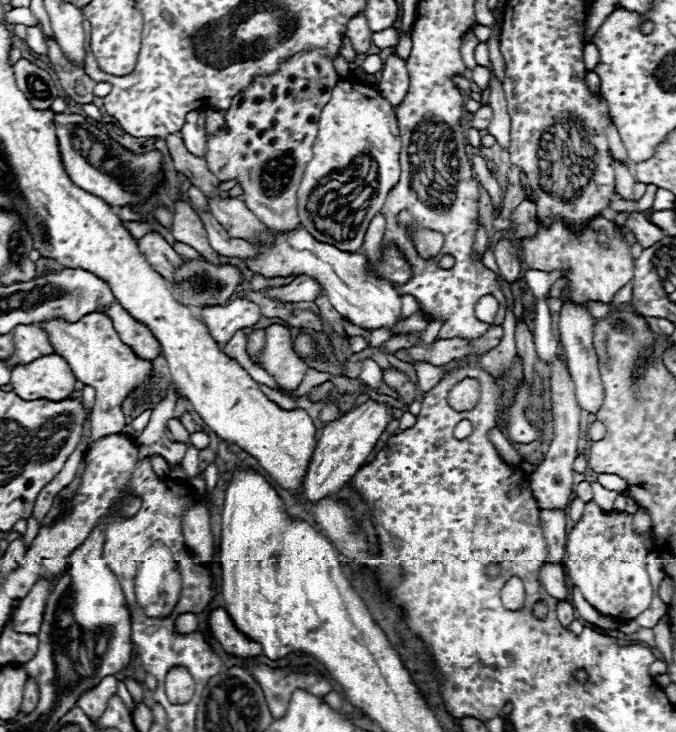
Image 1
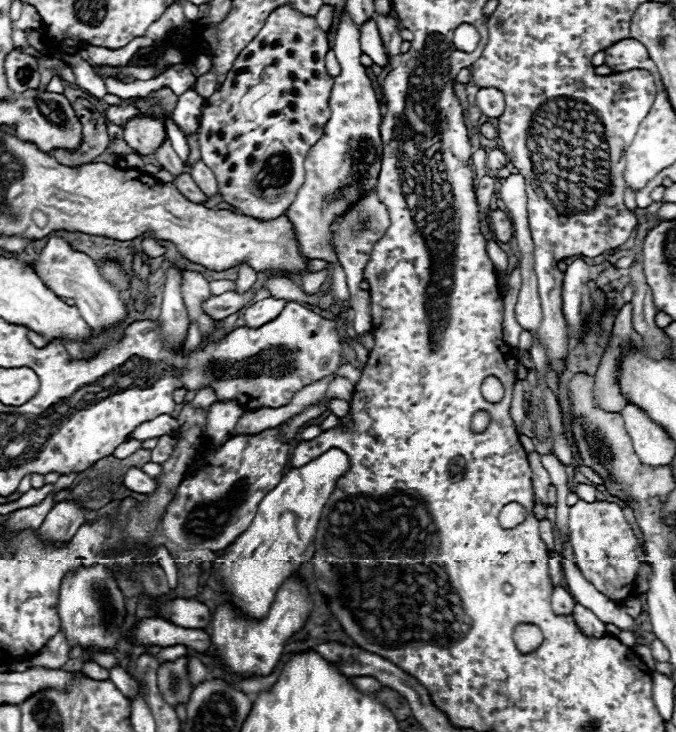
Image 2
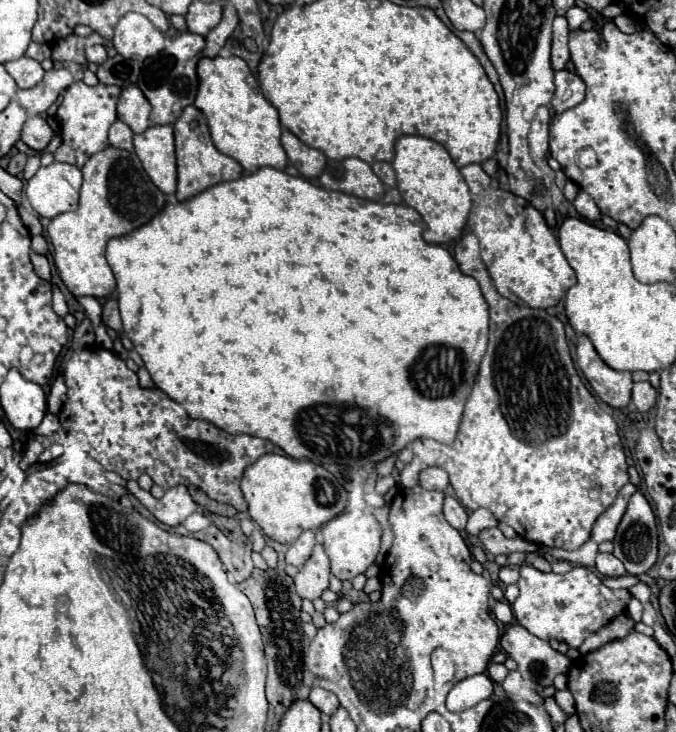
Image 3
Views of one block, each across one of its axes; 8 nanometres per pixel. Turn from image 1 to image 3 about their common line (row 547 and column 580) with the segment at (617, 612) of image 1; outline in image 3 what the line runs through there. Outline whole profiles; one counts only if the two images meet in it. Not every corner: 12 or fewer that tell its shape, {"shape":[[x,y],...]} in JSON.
{"shape":[[524,564],[516,620],[578,648],[624,612],[586,566],[566,574]]}

